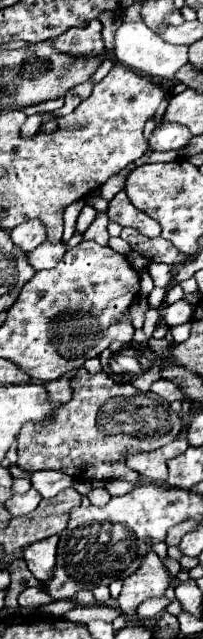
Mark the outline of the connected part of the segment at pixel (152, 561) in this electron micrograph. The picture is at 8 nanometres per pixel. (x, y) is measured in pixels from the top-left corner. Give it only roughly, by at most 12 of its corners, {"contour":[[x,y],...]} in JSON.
{"contour":[[154,551],[124,579],[118,609],[136,621],[138,605],[162,597],[170,573]]}

